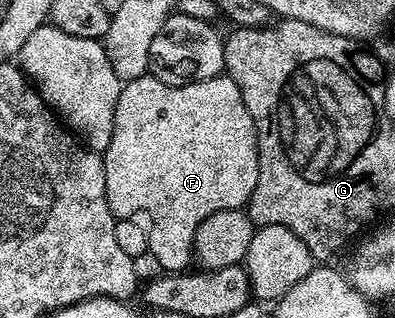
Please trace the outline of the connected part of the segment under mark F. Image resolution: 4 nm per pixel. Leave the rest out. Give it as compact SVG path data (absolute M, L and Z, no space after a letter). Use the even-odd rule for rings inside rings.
M152 74L124 81L115 106L115 130L103 159L107 206L121 222L136 212L149 216L147 250L159 258L159 266L165 274L181 274L190 267L194 259L195 230L203 218L211 218L211 214L219 214L219 210L244 209L259 178L255 122L251 122L251 114L247 114L247 106L243 106L239 86L235 86L228 74L183 86L164 84Z

